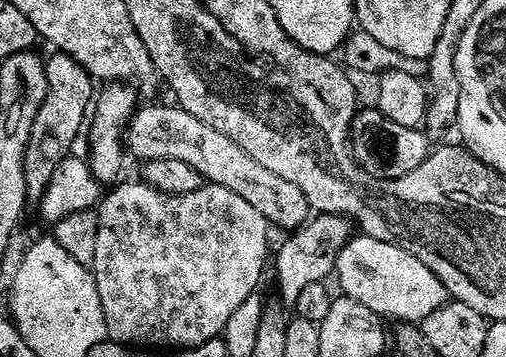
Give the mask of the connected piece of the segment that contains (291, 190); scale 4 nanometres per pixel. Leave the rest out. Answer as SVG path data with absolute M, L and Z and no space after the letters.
M176 104L138 108L129 125L127 149L141 163L155 159L180 159L188 163L203 175L208 184L227 187L227 191L235 191L235 195L247 199L247 203L251 203L251 207L255 207L255 211L259 211L274 230L302 229L311 220L307 195L303 195L295 183L287 183L287 179L275 175L275 171L255 163L255 159L235 143L235 139L227 139L227 135L215 131L215 127L207 127L203 119L195 119L195 115Z

